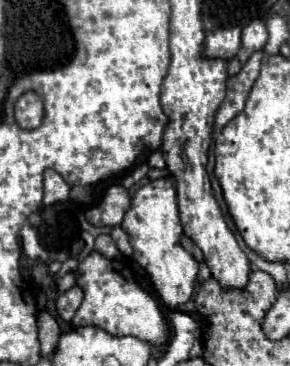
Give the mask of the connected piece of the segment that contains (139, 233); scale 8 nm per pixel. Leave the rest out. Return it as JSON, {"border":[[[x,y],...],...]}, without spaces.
{"border":[[[171,176],[159,178],[139,188],[131,202],[129,212],[123,218],[121,228],[127,232],[129,242],[133,246],[133,260],[147,270],[161,300],[169,308],[185,304],[193,294],[199,262],[179,244],[179,236],[183,234],[183,228],[179,222],[175,180]]]}

